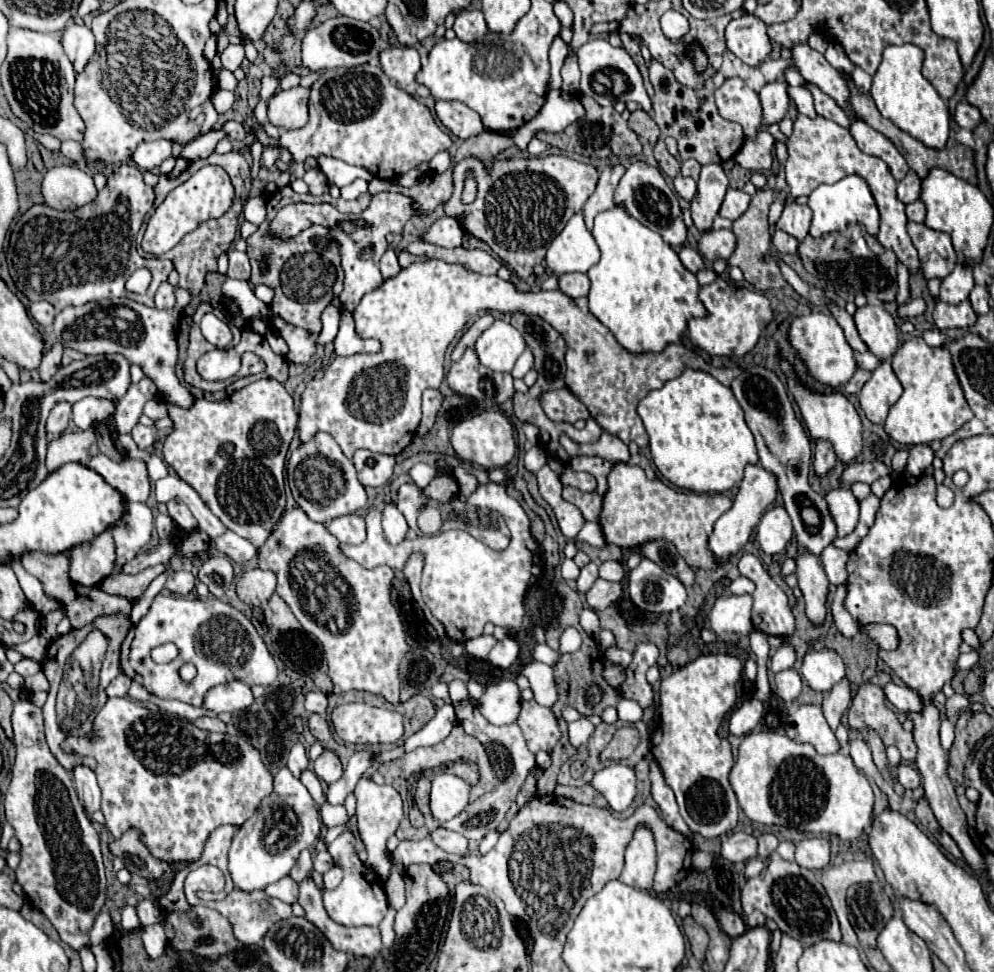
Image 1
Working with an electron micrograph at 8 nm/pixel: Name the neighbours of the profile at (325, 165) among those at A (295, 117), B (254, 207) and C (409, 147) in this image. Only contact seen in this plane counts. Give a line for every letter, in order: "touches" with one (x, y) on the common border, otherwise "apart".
A: apart
B: apart
C: touches (348, 163)

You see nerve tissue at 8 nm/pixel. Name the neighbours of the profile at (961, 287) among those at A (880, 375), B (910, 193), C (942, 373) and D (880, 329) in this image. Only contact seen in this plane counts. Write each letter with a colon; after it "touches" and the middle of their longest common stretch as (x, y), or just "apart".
A: apart
B: apart
C: apart
D: apart

